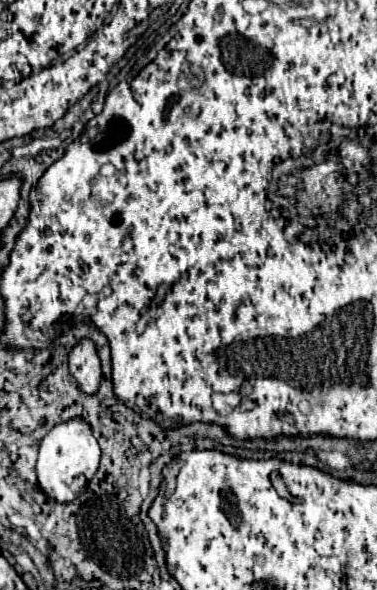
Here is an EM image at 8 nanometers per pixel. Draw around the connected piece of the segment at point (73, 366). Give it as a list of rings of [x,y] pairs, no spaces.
[[[82,338],[70,352],[70,374],[82,388],[82,392],[90,394],[98,390],[102,380],[100,358],[96,352],[96,342],[90,338]]]

